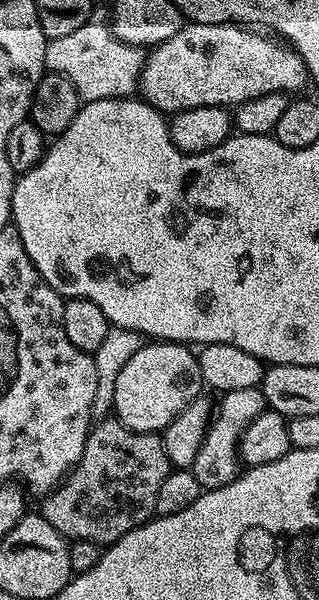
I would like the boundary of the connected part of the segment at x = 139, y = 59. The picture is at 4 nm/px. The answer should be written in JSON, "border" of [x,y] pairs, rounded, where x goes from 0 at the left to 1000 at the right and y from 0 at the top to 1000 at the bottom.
{"border":[[[285,30],[263,43],[251,43],[251,50],[235,50],[201,63],[176,63],[147,72],[144,118],[172,120],[213,130],[213,137],[226,137],[226,143],[238,143],[248,168],[367,167],[417,162],[436,152],[433,133],[445,127],[458,95],[461,88],[429,73],[408,73],[398,67],[379,67],[342,38],[317,40],[307,30]]]}

